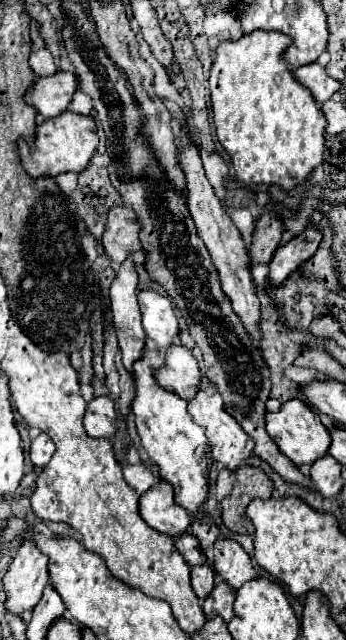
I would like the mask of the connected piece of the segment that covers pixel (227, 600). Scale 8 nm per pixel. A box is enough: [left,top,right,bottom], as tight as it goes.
[202,581,234,623]

